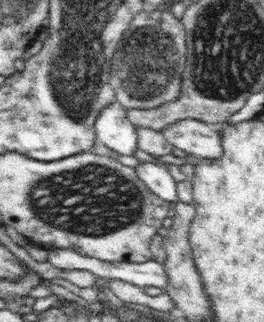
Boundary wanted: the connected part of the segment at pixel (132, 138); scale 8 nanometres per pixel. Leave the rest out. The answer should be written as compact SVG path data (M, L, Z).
M116 101L107 104L96 117L96 140L122 156L132 156L138 149L138 133L128 122L126 110Z

